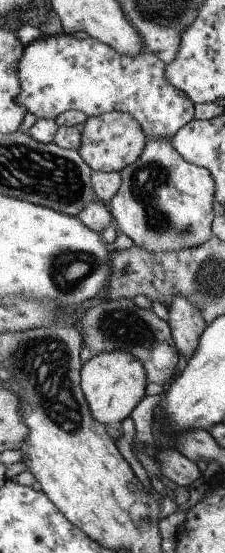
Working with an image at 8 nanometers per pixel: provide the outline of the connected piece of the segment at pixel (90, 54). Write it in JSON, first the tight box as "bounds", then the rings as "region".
{"bounds":[18,35,195,140],"region":[[[41,35],[25,46],[18,64],[21,83],[19,104],[38,119],[55,120],[60,114],[78,110],[86,117],[104,113],[130,114],[148,139],[172,140],[194,119],[195,105],[166,79],[166,64],[153,53],[119,54],[98,40],[78,40],[70,35]]]}

